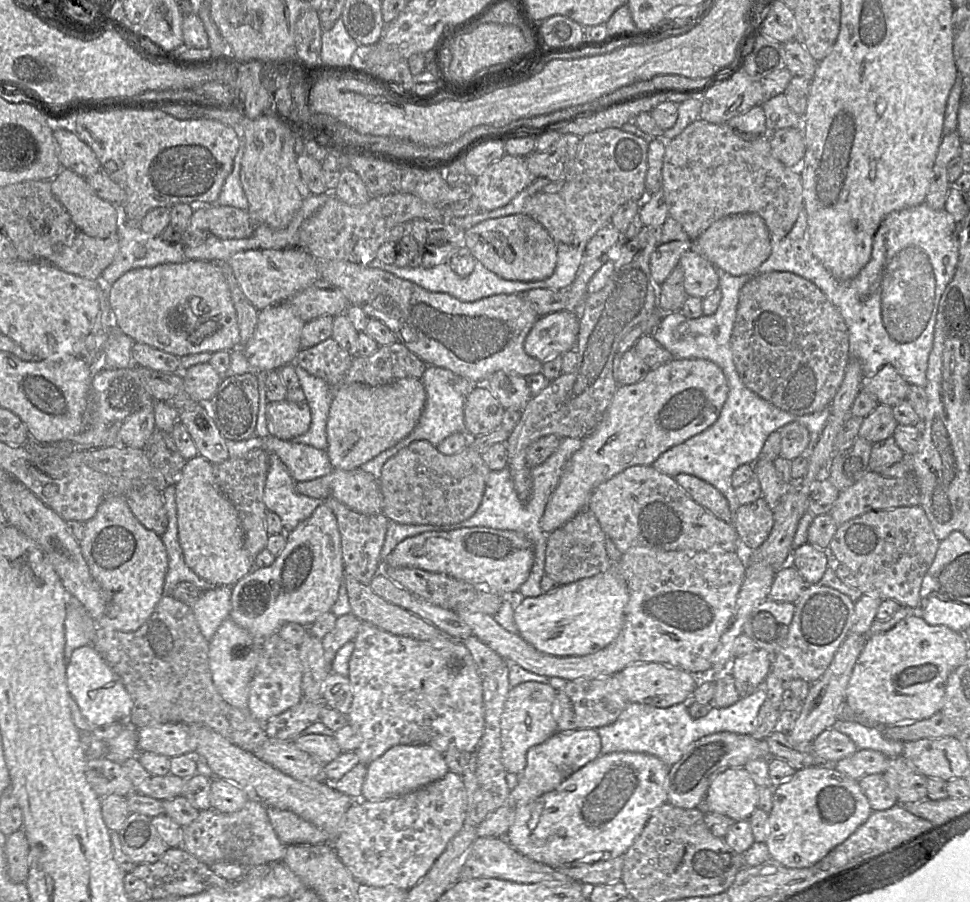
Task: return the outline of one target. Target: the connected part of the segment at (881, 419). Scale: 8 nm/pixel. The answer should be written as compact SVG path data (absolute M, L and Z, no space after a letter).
M878 404L874 411L863 419L858 435L874 444L893 436L897 425L892 407Z

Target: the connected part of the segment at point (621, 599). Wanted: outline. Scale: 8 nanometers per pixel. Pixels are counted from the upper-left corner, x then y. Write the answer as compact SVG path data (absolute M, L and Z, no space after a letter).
M615 565L595 576L560 585L556 590L527 597L514 610L518 634L537 651L557 657L595 653L619 635L628 602L627 588Z

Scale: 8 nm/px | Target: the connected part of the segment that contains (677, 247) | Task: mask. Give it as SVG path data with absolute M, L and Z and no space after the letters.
M691 240L659 244L651 254L650 273L656 286L662 285L678 265L681 256L691 248Z

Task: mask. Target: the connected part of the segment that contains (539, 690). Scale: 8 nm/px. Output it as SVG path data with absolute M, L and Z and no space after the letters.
M535 681L523 682L509 689L500 720L501 758L508 773L520 775L526 766L528 749L543 743L558 731L555 695L556 691L549 684Z

